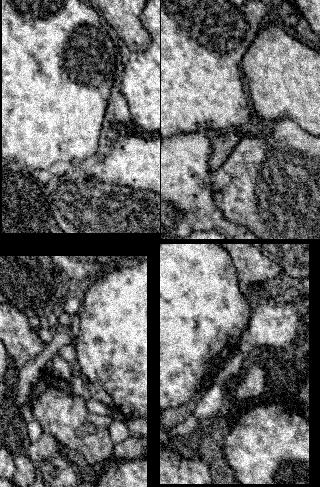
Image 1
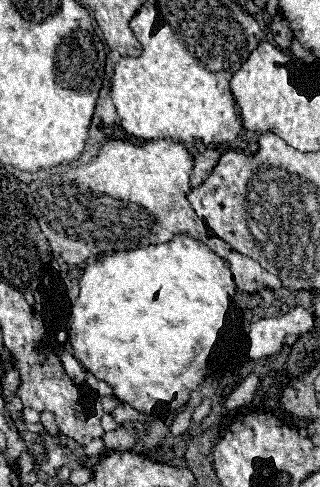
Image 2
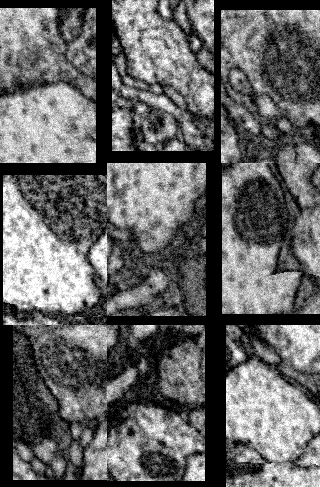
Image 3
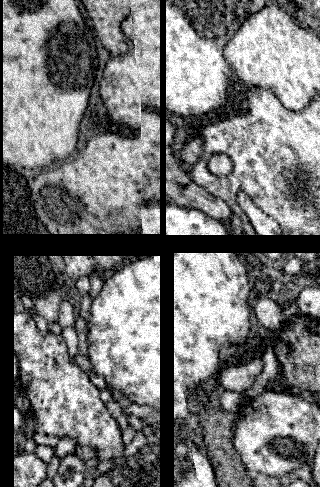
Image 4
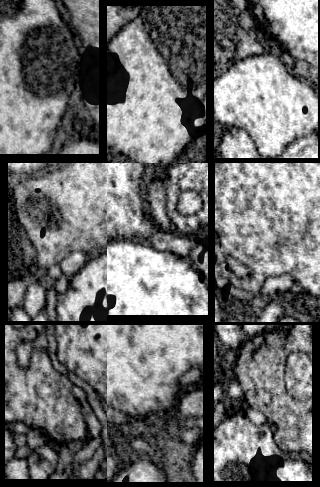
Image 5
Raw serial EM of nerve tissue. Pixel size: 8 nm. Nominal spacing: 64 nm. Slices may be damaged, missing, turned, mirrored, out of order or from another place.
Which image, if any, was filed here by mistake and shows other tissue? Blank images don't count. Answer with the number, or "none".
none

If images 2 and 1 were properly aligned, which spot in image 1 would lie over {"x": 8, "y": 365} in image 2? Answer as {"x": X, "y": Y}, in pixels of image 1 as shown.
{"x": 12, "y": 384}

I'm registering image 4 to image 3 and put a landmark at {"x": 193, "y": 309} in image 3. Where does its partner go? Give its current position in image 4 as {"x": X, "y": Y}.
{"x": 218, "y": 463}

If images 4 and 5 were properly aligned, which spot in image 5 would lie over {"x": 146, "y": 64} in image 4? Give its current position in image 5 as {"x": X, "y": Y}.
{"x": 133, "y": 112}

